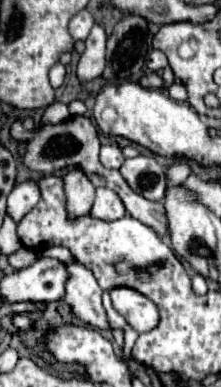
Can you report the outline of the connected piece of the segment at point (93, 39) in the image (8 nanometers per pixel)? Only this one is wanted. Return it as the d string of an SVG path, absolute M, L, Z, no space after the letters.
M96 24L90 30L90 36L86 38L86 50L80 56L76 74L80 82L88 82L98 78L104 72L104 62L106 62L106 32L100 24Z

